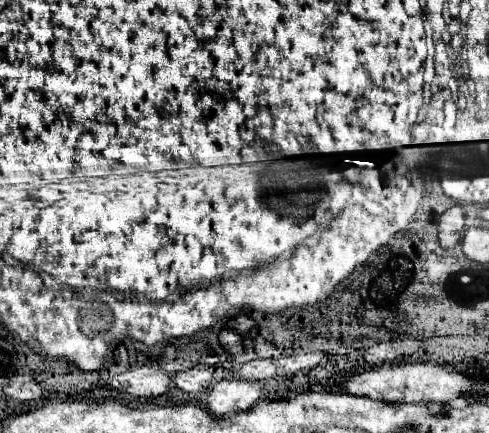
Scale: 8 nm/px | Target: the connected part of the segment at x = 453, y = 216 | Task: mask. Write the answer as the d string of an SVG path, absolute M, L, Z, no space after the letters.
M452 206L438 220L440 246L454 248L462 236L464 236L464 210L460 206Z

